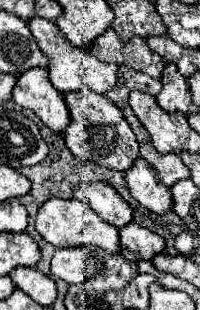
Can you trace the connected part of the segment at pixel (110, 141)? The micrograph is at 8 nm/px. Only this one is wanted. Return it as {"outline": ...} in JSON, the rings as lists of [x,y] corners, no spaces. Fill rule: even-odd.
{"outline":[[[90,89],[68,91],[64,93],[64,101],[72,115],[70,125],[64,129],[66,147],[80,159],[88,159],[88,161],[94,161],[98,165],[118,169],[118,171],[130,169],[130,165],[140,155],[140,147],[122,111],[114,103],[110,103],[104,95],[94,93]]]}

